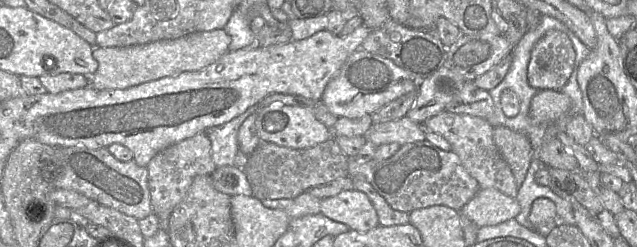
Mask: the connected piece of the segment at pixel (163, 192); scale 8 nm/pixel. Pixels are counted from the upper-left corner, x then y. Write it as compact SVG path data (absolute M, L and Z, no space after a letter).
M201 132L160 151L146 168L152 211L160 221L167 221L186 196L194 178L210 176L217 167L211 157L211 141L206 132Z

